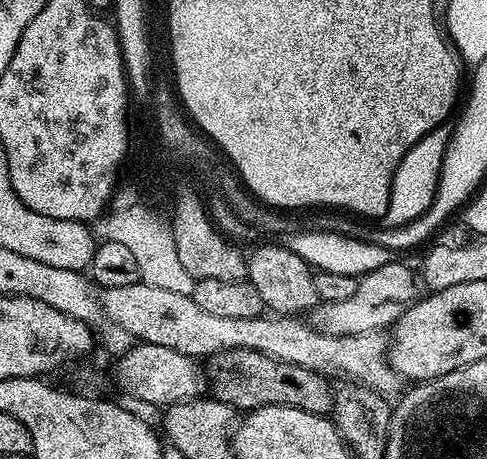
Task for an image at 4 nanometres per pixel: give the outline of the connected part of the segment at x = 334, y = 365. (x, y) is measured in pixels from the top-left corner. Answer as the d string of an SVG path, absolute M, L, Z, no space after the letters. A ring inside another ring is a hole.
M141 282L132 286L112 286L101 289L100 301L103 317L111 324L123 327L135 341L168 346L168 350L176 350L191 358L199 358L198 356L209 358L217 352L247 348L256 350L260 354L268 354L280 362L292 362L296 366L304 366L327 378L333 378L334 375L343 376L343 381L362 385L383 394L391 394L390 392L396 391L398 384L400 385L400 377L390 364L387 337L382 332L333 336L327 332L321 332L305 319L295 318L290 314L263 314L256 318L220 318L217 314L208 314L208 310L200 310L200 306L196 306L193 295L184 295Z

